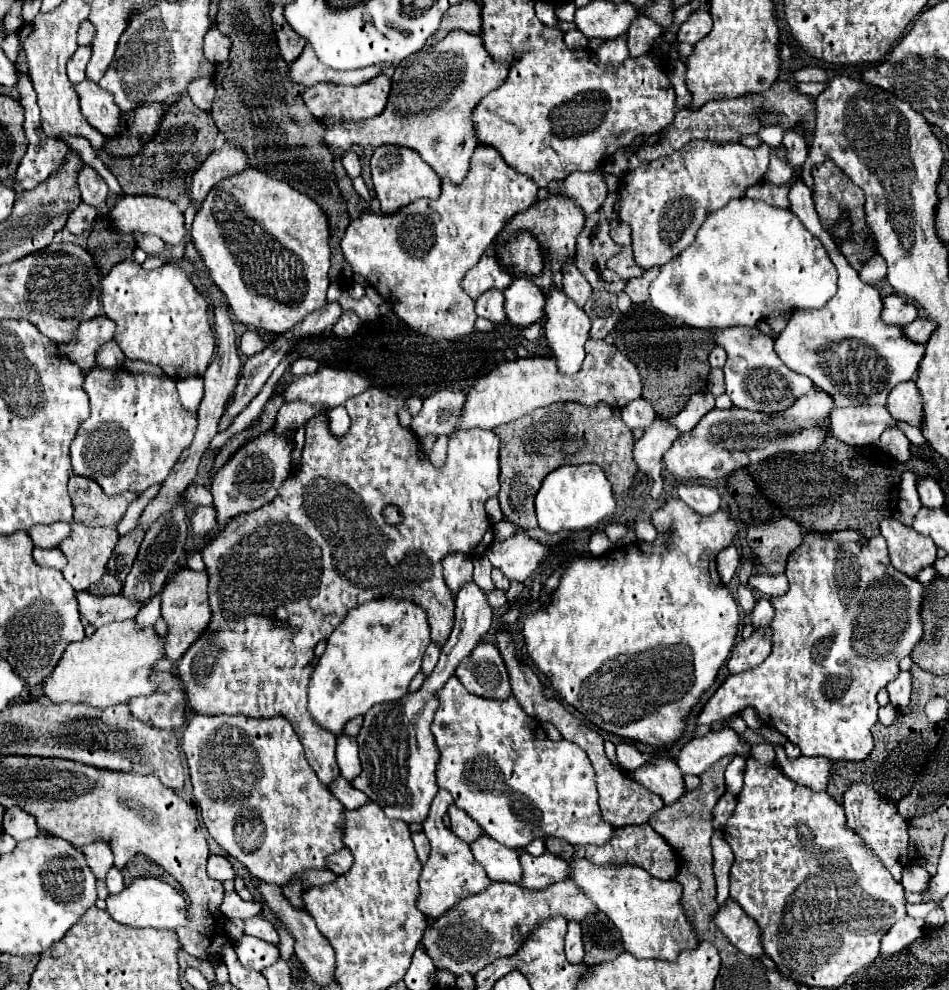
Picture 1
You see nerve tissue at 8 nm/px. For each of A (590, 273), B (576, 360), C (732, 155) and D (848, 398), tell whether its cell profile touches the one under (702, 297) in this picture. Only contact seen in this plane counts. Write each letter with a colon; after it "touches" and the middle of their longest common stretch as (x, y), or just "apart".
A: apart
B: apart
C: touches (699, 228)
D: touches (829, 257)

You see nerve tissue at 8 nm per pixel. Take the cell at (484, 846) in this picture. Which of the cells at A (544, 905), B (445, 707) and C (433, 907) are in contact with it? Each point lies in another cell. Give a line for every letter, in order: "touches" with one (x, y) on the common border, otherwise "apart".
A: touches (504, 881)
B: touches (499, 842)
C: touches (480, 863)

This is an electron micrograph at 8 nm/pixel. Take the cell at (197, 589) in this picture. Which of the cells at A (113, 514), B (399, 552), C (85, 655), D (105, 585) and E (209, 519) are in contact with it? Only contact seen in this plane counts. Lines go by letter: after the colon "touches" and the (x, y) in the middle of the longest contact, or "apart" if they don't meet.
A: apart
B: touches (209, 618)
C: touches (164, 647)
D: apart
E: apart

